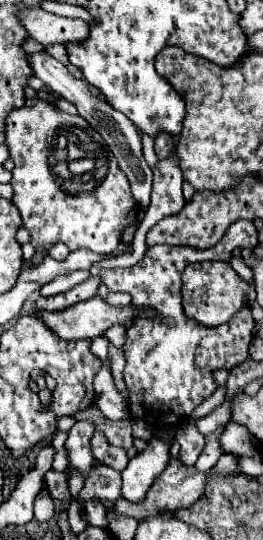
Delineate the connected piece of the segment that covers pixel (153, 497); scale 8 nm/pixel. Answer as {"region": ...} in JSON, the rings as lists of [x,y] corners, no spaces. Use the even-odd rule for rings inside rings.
{"region":[[[169,459],[169,465],[163,469],[163,473],[159,473],[159,477],[155,479],[155,483],[147,491],[147,497],[141,503],[129,503],[125,499],[117,499],[115,501],[115,511],[109,511],[109,517],[131,515],[137,521],[141,521],[145,517],[149,517],[153,513],[161,513],[165,509],[167,511],[175,511],[175,509],[191,507],[203,495],[205,485],[207,485],[207,477],[203,477],[203,473],[193,471],[189,465],[183,465],[179,459]]]}

